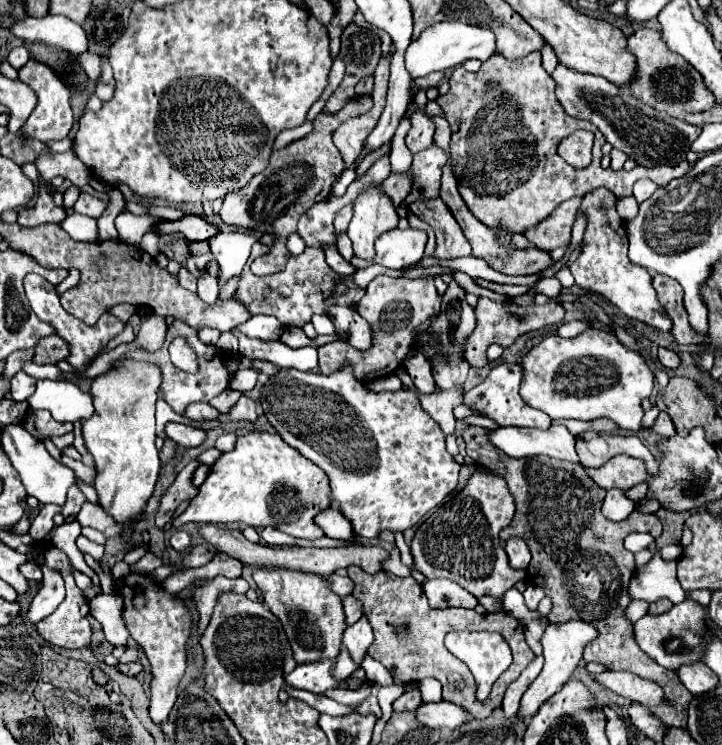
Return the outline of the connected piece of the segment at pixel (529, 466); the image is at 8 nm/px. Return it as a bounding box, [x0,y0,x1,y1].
[462,427,692,729]

